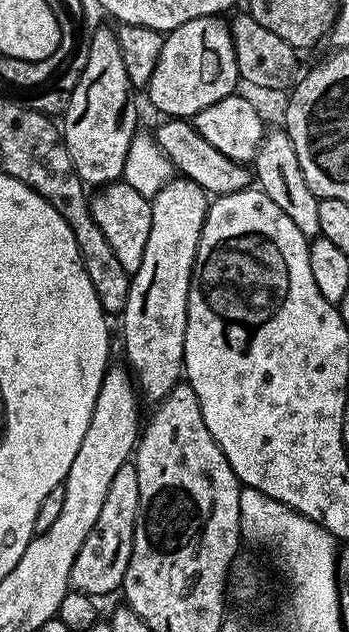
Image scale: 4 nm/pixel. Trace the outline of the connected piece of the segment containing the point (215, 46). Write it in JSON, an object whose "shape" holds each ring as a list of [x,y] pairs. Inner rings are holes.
{"shape":[[[220,16],[194,18],[165,35],[158,66],[154,66],[146,89],[149,102],[164,112],[160,114],[168,118],[195,118],[206,106],[214,106],[214,102],[222,102],[222,98],[237,91],[236,84],[241,79],[238,58],[234,58],[232,29],[222,21]]]}

